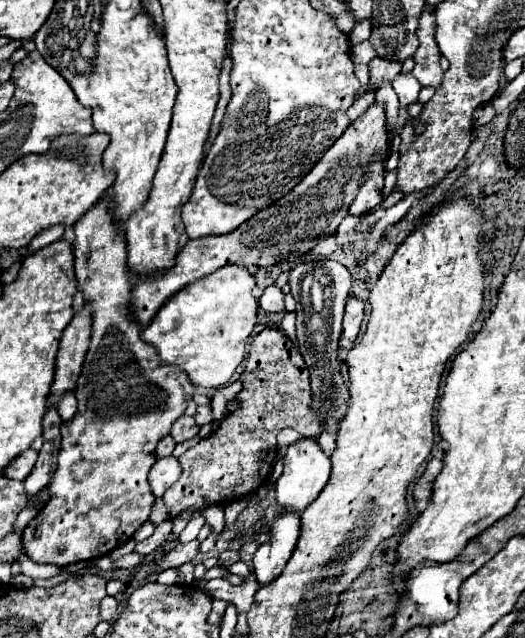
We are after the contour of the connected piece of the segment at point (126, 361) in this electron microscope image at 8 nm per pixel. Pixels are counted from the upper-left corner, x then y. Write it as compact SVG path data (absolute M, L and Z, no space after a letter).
M97 203L93 205L77 223L75 223L75 241L73 241L73 253L75 253L75 275L77 275L77 283L79 289L83 291L85 301L91 301L93 305L93 327L91 327L91 345L89 351L85 355L85 363L81 369L81 375L77 379L75 385L75 397L77 397L77 413L73 419L63 421L61 425L61 451L59 451L59 463L57 463L57 471L49 483L49 493L51 499L43 505L43 509L29 521L29 525L23 531L23 551L35 561L35 563L55 563L55 565L71 565L77 561L87 561L87 559L97 559L107 555L109 551L113 551L115 547L123 545L125 541L129 541L133 537L133 533L137 531L137 527L149 519L151 513L151 505L155 501L155 495L151 493L149 481L147 481L147 473L155 461L155 445L159 439L163 439L169 433L169 427L175 423L175 419L179 419L185 413L187 403L193 399L193 385L189 385L187 375L179 369L179 367L169 367L165 363L161 363L155 355L155 349L149 347L147 343L141 341L139 331L141 327L133 327L133 323L129 323L129 319L125 319L125 299L129 299L129 287L131 287L131 277L127 271L127 249L125 249L125 235L123 231L117 231L117 235L113 235L113 223L109 223L109 211L105 211L105 203Z

